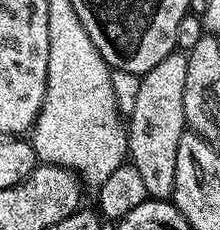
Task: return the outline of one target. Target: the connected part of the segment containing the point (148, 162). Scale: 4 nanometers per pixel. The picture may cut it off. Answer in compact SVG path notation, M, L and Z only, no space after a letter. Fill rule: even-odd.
M177 49L171 51L154 69L140 76L134 109L126 117L128 159L138 169L150 199L171 200L174 193L174 169L178 166L178 141L186 133L182 113L182 93L186 90L188 56Z

